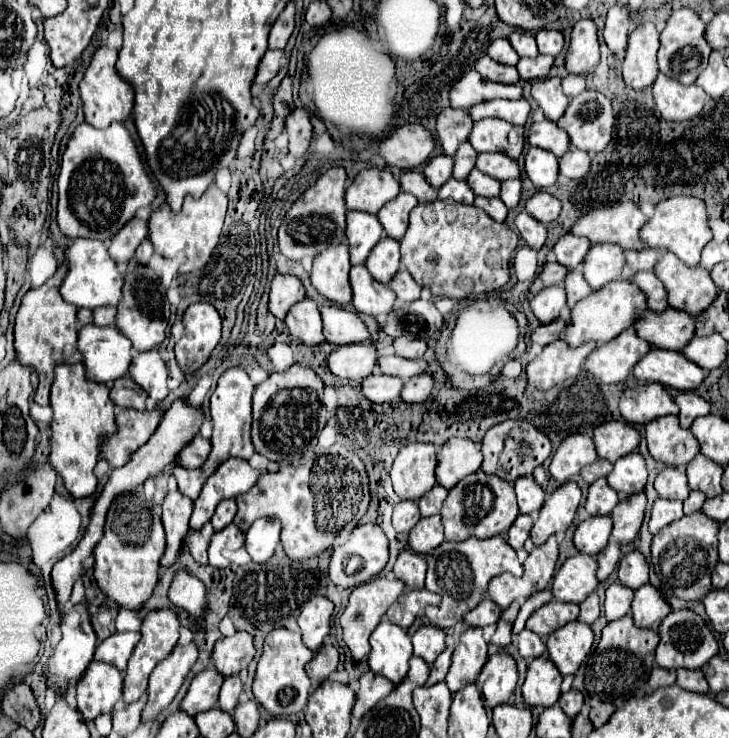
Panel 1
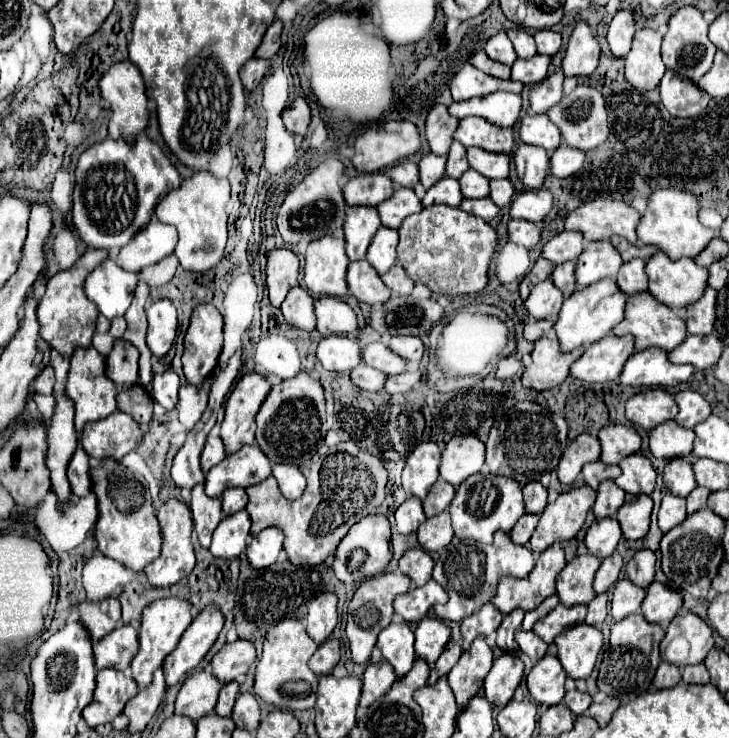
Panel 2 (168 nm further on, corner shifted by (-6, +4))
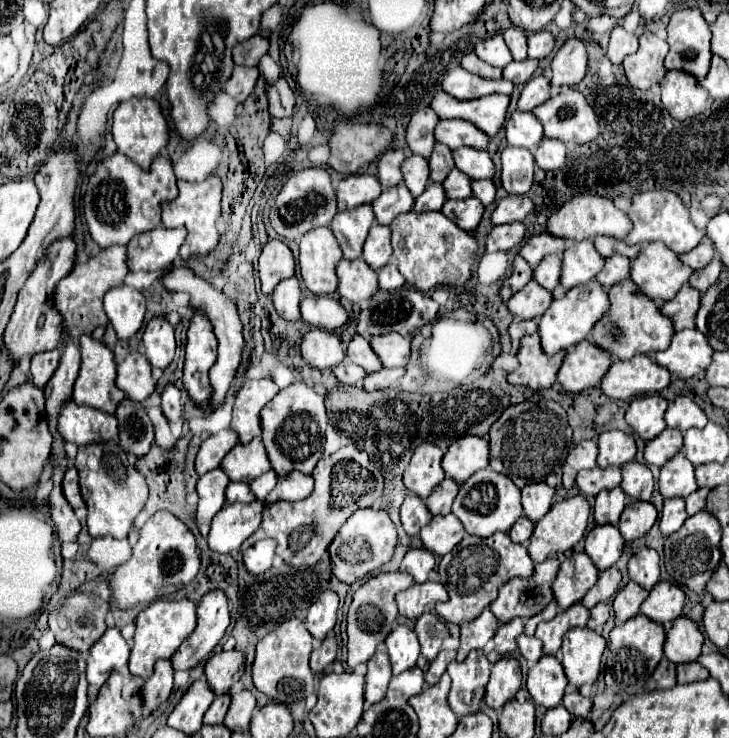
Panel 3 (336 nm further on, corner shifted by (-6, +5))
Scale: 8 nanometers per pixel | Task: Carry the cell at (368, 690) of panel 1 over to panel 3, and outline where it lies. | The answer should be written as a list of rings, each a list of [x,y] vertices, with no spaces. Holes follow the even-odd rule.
[[[380,648],[368,662],[366,688],[364,688],[366,706],[370,706],[370,704],[378,702],[380,698],[384,698],[390,678],[392,678],[392,668],[390,668],[388,654],[384,652],[384,648]]]

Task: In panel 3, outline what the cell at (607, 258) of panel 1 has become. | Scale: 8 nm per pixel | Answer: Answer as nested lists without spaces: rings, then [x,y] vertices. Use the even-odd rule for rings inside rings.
[[[592,240],[572,242],[562,256],[562,278],[560,284],[568,290],[578,284],[586,284],[596,278],[596,274],[604,268],[604,256],[596,250]]]

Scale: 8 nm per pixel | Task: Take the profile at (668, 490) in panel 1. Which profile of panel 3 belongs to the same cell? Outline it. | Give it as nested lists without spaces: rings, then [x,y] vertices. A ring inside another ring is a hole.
[[[678,452],[672,460],[668,460],[660,468],[658,488],[664,498],[670,498],[670,496],[686,498],[688,494],[698,490],[694,480],[694,466],[692,462],[688,462],[688,458],[682,452]]]

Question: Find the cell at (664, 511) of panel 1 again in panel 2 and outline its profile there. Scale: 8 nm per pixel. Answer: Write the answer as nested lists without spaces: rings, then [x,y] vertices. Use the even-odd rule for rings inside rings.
[[[666,493],[658,511],[658,525],[662,533],[668,533],[672,527],[680,525],[686,519],[686,499]]]

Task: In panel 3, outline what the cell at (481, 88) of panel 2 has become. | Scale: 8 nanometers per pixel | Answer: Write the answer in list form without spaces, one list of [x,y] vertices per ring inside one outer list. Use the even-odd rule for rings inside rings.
[[[456,66],[452,72],[448,72],[448,76],[442,82],[444,92],[448,92],[450,96],[458,98],[458,100],[474,100],[474,98],[482,98],[488,94],[512,94],[514,84],[510,80],[488,80],[476,74],[470,74],[468,70],[464,70],[462,66]]]

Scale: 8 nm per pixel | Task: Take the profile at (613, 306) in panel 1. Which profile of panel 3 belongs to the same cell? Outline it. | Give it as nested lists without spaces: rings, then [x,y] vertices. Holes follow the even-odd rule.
[[[598,280],[570,288],[564,298],[558,298],[550,304],[550,308],[544,312],[544,316],[540,320],[538,334],[540,334],[544,352],[548,352],[552,356],[560,350],[570,350],[578,342],[586,340],[590,336],[592,328],[596,326],[596,322],[608,314],[608,310],[610,310],[608,306],[610,306],[608,292],[604,290],[604,286],[600,286]]]

